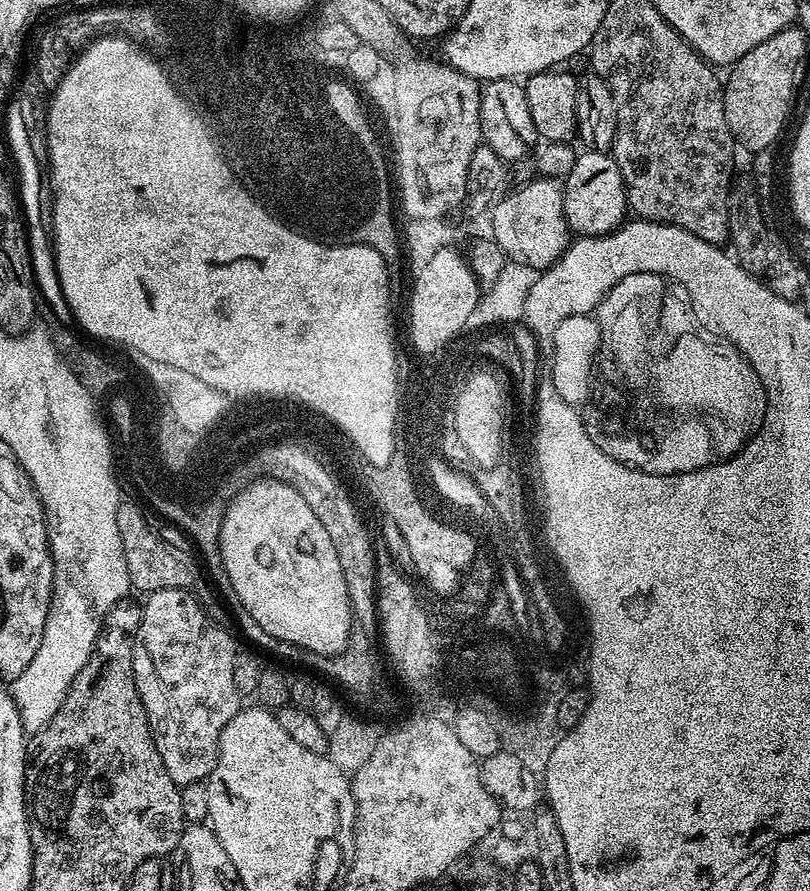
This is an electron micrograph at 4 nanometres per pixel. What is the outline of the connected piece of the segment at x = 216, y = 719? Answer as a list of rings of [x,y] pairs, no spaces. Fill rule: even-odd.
[[[167,588],[147,593],[140,609],[140,625],[132,637],[132,669],[148,725],[162,754],[162,766],[175,784],[199,784],[207,781],[218,758],[218,742],[226,722],[242,707],[242,695],[234,686],[234,666],[238,653],[236,640],[224,628],[219,628],[204,613],[204,608],[187,588]]]

